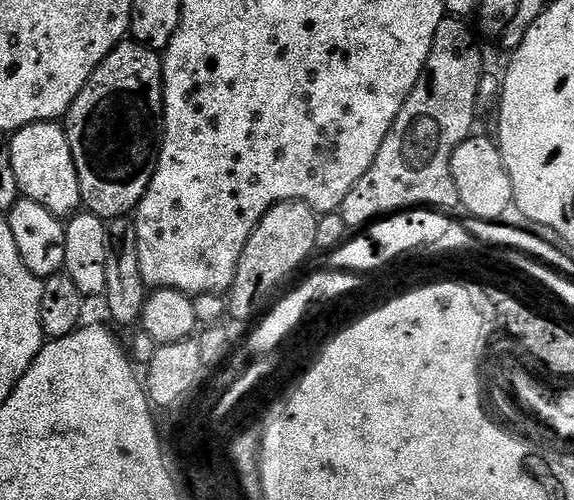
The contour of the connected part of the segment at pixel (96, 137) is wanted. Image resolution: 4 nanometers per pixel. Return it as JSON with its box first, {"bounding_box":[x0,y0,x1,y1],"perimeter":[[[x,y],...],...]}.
{"bounding_box":[63,38,165,222],"perimeter":[[[126,38],[103,58],[103,62],[91,74],[87,86],[79,90],[79,98],[69,107],[63,127],[71,142],[71,154],[79,174],[80,196],[84,209],[104,222],[128,217],[137,209],[146,193],[157,163],[157,153],[163,135],[165,115],[165,85],[163,60],[153,49]]]}

